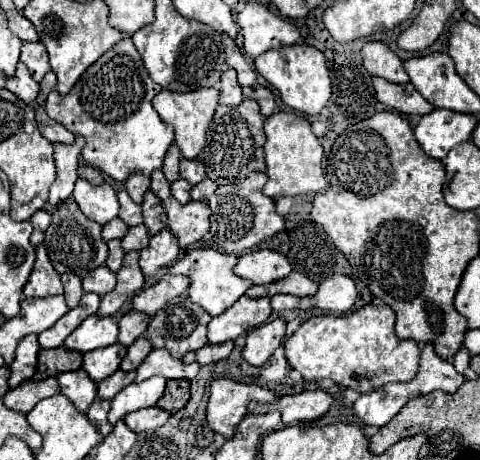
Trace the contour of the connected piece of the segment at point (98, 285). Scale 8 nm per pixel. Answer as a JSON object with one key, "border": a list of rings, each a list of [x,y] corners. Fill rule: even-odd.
{"border":[[[101,265],[83,277],[83,291],[85,293],[97,293],[103,297],[115,287],[115,283],[117,283],[115,273],[109,271],[105,265]]]}

